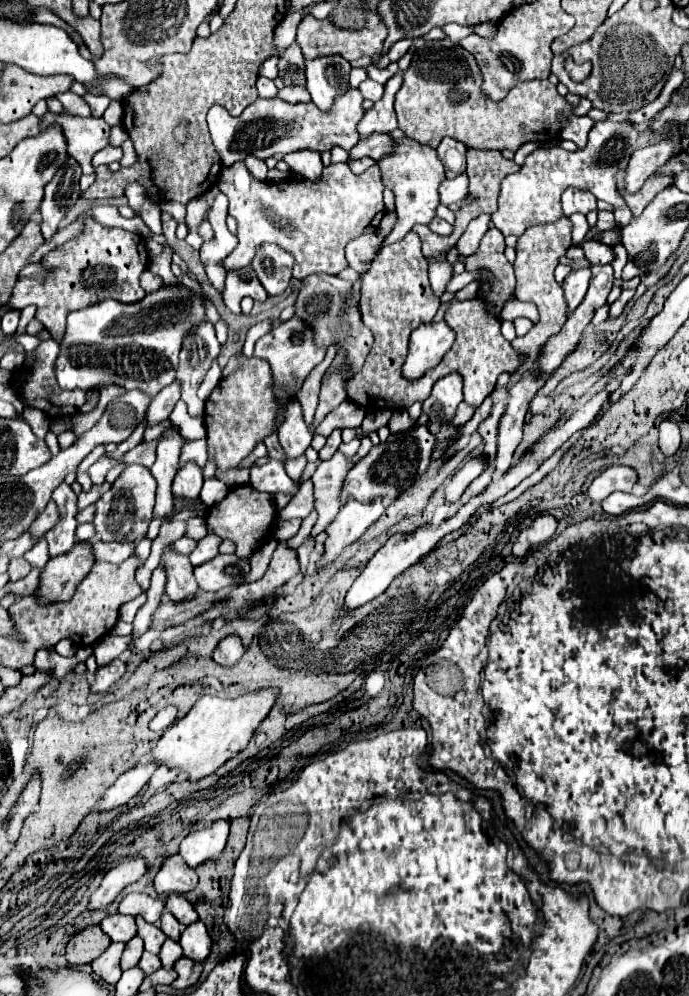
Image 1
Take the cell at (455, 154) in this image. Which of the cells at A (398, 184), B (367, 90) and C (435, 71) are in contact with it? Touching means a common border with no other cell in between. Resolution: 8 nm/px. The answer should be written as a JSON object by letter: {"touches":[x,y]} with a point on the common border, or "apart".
{"A":{"touches":[441,162]},"B":"apart","C":{"touches":[452,139]}}

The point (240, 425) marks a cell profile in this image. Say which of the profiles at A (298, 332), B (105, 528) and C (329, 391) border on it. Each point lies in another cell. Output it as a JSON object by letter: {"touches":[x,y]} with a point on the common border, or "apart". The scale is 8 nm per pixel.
{"A":{"touches":[271,379]},"B":"apart","C":"apart"}

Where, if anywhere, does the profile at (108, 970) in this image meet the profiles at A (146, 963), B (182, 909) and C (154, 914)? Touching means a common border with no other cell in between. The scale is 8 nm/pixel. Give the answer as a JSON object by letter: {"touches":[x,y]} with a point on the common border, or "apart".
{"A":"apart","B":"apart","C":"apart"}

